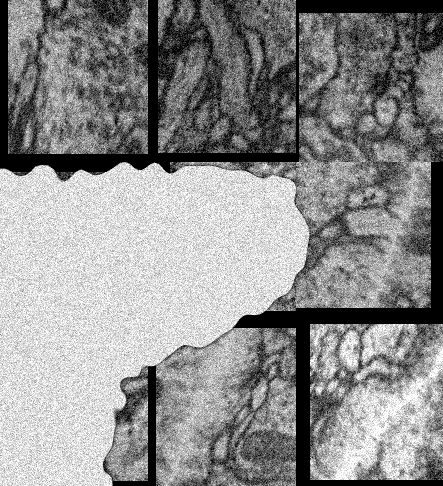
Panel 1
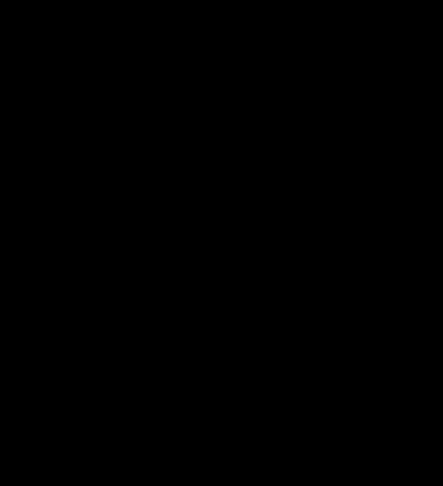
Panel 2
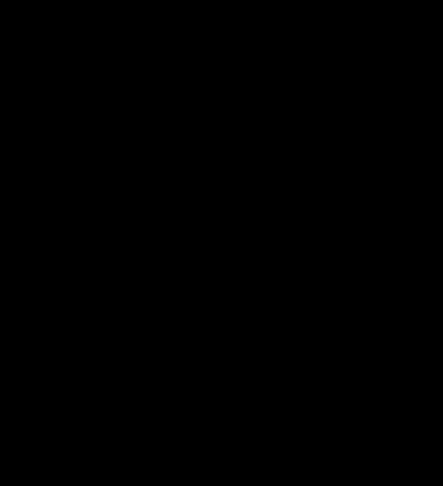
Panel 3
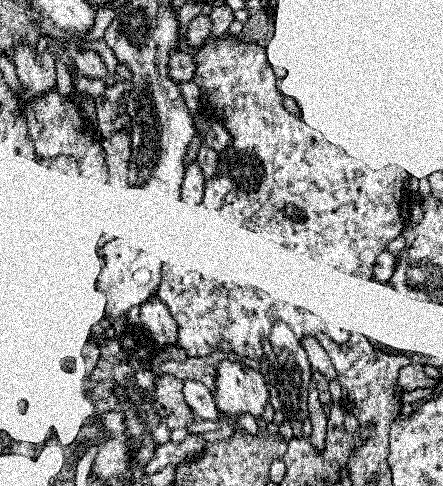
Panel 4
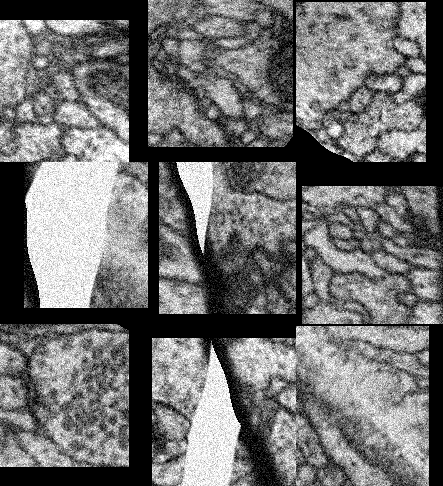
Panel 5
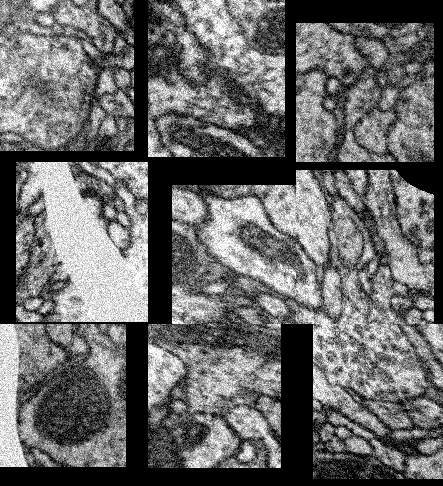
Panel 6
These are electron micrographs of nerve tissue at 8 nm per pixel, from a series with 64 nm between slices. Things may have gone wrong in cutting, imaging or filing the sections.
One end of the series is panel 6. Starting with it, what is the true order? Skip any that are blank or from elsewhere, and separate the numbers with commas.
6, 5, 1, 4

